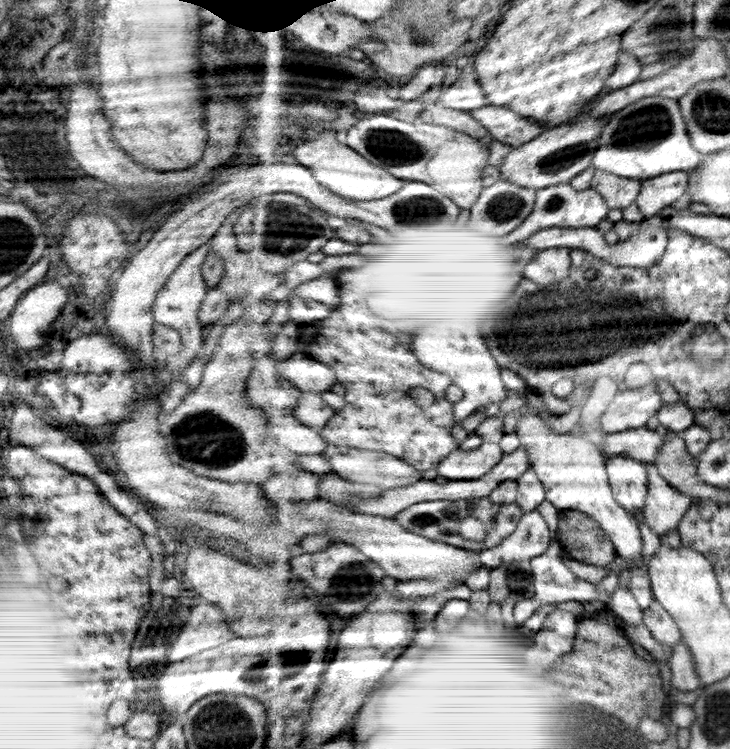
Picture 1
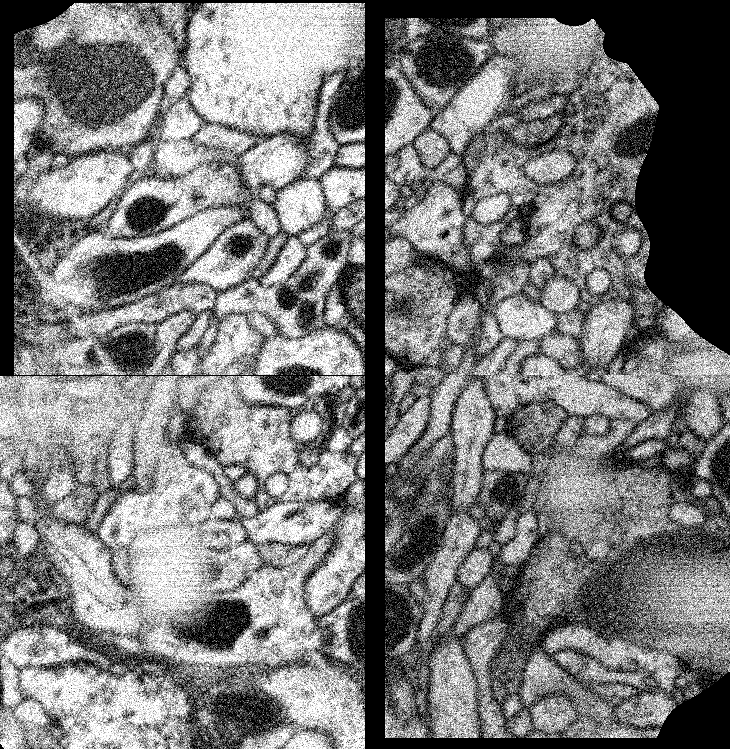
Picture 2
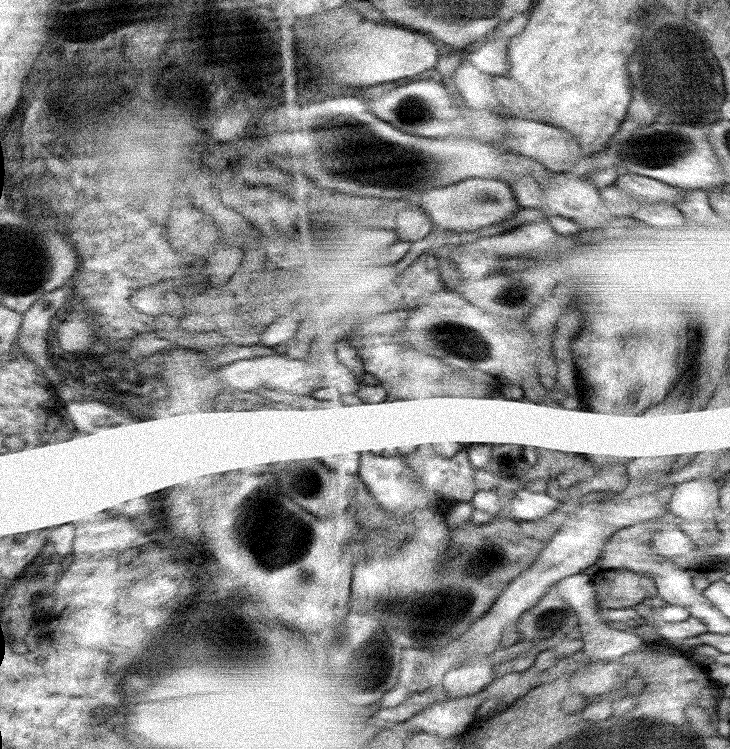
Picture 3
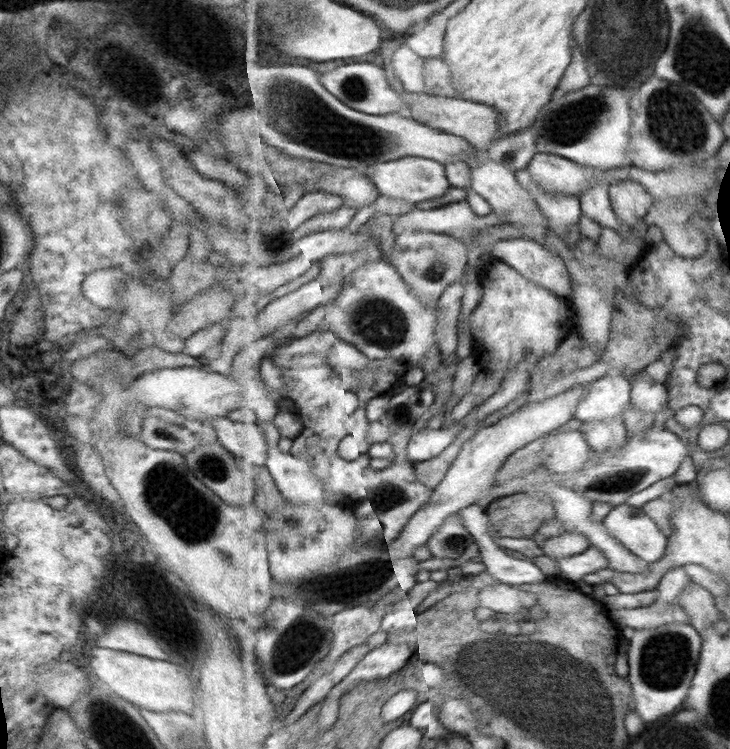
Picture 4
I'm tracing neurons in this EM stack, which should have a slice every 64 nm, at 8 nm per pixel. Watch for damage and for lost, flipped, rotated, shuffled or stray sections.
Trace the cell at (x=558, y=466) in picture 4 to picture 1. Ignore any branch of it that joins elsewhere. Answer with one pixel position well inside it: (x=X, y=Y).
(x=629, y=483)

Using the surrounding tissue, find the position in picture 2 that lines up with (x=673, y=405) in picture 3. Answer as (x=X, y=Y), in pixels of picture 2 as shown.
(x=463, y=303)

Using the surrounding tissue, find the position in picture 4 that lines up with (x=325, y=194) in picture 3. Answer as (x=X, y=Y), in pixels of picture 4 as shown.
(x=273, y=151)

